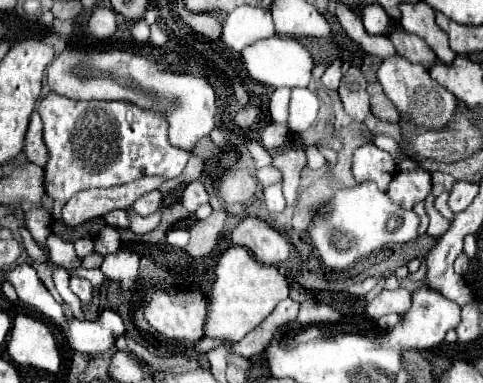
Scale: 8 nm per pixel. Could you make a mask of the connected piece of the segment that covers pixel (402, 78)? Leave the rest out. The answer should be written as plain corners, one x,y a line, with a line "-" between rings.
398,54
394,58
386,58
382,60
382,66
378,70
378,82
382,84
386,96
394,102
398,112
404,118
410,118
416,126
442,128
454,116
454,110
456,110
454,94
450,94
436,80
432,80
428,70
422,64
412,64

